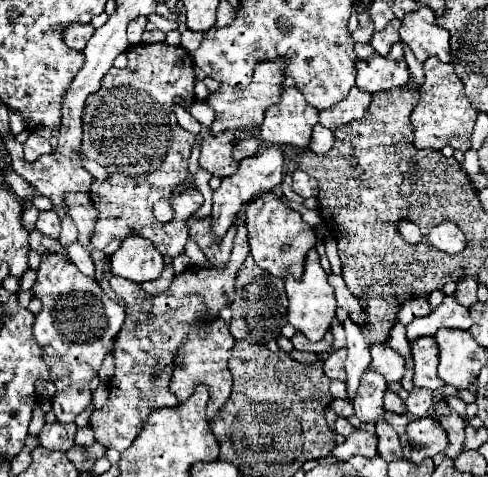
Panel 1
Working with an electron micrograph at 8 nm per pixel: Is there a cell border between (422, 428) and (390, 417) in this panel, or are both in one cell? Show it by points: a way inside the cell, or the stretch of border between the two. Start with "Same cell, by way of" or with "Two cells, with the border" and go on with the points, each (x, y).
Two cells, with the border (409, 460), (411, 458), (411, 454), (409, 438), (406, 430), (410, 419)

